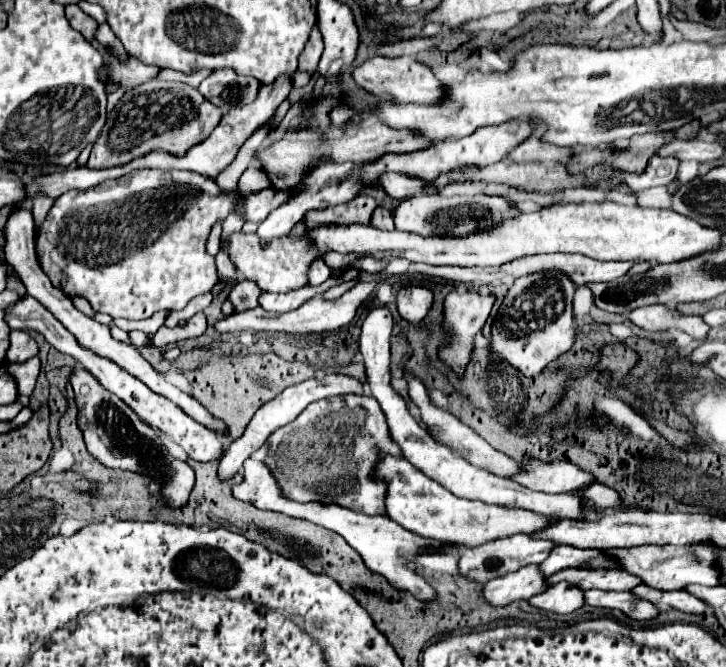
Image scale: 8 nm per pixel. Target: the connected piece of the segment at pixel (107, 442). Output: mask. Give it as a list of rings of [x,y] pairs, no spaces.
[[[75,368],[71,374],[71,384],[75,392],[75,404],[77,404],[77,424],[85,436],[87,450],[105,466],[117,468],[117,470],[133,470],[141,474],[151,474],[159,480],[169,480],[169,486],[165,486],[163,496],[167,498],[169,506],[179,508],[187,502],[189,492],[195,482],[195,474],[189,468],[187,462],[173,458],[167,454],[165,446],[161,444],[155,430],[151,430],[147,424],[139,422],[139,418],[121,402],[115,394],[109,394],[97,378],[93,378],[85,368]]]

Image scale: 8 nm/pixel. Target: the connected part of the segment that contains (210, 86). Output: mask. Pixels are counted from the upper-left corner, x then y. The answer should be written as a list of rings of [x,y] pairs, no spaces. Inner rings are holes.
[[[231,68],[215,70],[207,80],[201,82],[199,92],[215,106],[223,108],[225,112],[233,106],[251,104],[257,98],[261,82],[257,78],[239,76]]]

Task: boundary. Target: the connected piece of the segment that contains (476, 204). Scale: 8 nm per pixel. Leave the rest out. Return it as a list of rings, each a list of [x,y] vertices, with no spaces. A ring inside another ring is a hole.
[[[473,194],[473,196],[413,196],[401,202],[393,210],[397,230],[415,232],[421,236],[429,234],[469,234],[469,230],[477,230],[477,226],[493,226],[503,220],[503,214],[511,208],[511,202],[503,196],[489,194]]]

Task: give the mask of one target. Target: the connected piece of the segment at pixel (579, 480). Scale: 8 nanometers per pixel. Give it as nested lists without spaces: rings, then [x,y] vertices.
[[[527,458],[521,460],[519,466],[521,472],[511,476],[511,480],[523,484],[529,490],[537,490],[545,494],[575,492],[597,482],[591,472],[585,472],[579,466],[565,460],[543,462],[537,458]]]

